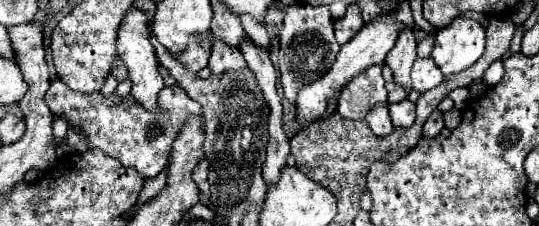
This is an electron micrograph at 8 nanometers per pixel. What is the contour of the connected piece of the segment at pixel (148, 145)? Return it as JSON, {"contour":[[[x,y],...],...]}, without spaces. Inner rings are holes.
{"contour":[[[60,78],[50,84],[46,104],[54,114],[68,120],[70,128],[80,128],[88,136],[88,148],[98,148],[104,154],[120,160],[124,166],[136,168],[144,178],[154,178],[168,158],[168,150],[190,114],[200,114],[200,104],[190,100],[180,86],[164,86],[160,90],[158,106],[162,112],[148,112],[132,98],[120,100],[118,96],[104,98],[102,94],[74,92]]]}

